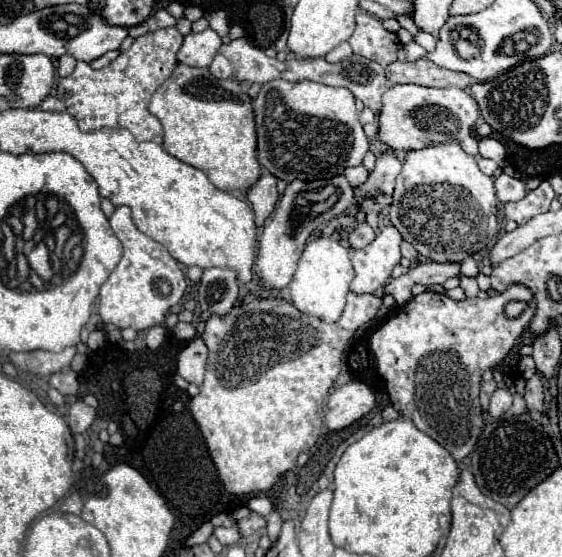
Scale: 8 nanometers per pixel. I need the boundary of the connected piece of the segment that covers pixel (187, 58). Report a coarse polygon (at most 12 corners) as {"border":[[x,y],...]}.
{"border":[[214,30],[184,36],[178,62],[210,66],[222,40]]}

